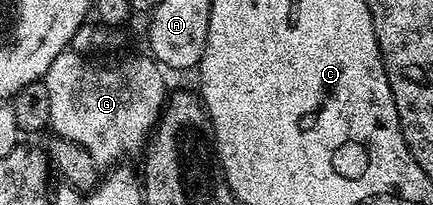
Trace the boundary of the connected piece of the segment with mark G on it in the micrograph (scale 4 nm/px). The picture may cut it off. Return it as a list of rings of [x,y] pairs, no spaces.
[[[74,50],[57,54],[42,82],[49,92],[50,131],[69,142],[77,142],[77,146],[83,146],[93,154],[95,164],[106,166],[114,162],[115,156],[122,154],[123,148],[127,152],[138,153],[146,145],[151,129],[159,121],[167,103],[169,87],[163,81],[164,69],[150,55],[131,56],[116,64],[94,64],[91,60],[94,59]]]

